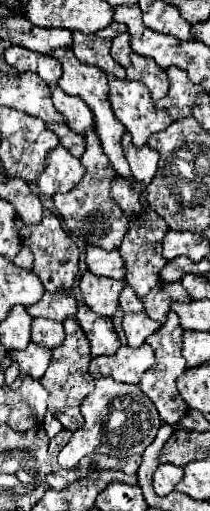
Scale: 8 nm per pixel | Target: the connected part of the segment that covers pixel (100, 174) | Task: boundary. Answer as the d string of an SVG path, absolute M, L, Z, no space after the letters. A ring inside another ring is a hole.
M88 127L84 131L84 137L86 137L86 153L82 157L82 163L84 163L86 173L82 181L70 193L54 195L54 207L60 219L64 221L64 225L76 237L80 237L86 245L96 245L106 251L114 251L118 249L122 237L126 235L126 225L128 225L126 215L122 213L122 209L110 195L110 187L112 187L112 181L116 179L116 173L110 161L106 161L106 153L102 151L102 145L94 127ZM90 215L98 215L98 217L90 217Z

